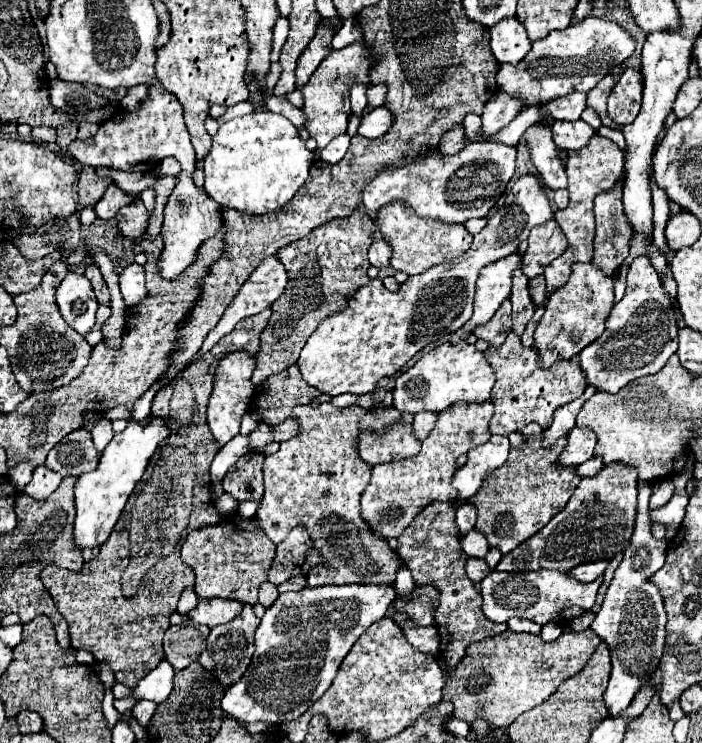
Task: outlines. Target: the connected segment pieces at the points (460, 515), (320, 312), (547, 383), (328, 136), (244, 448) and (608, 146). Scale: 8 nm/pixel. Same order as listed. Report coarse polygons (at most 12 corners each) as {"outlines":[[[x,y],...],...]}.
{"outlines":[[[463,504],[456,510],[455,521],[463,536],[475,526],[477,509]],[[335,218],[277,252],[303,260],[271,306],[253,382],[283,372],[369,282],[377,226]],[[515,332],[485,350],[497,374],[491,434],[545,430],[587,380],[577,360],[549,370]],[[371,46],[333,50],[301,88],[323,150],[347,132],[349,90],[369,86]],[[247,412],[239,434],[217,452],[211,482],[223,476],[249,452],[249,434],[257,428]],[[597,134],[567,152],[569,240],[545,268],[547,294],[593,260],[593,198],[621,180],[625,152]]]}

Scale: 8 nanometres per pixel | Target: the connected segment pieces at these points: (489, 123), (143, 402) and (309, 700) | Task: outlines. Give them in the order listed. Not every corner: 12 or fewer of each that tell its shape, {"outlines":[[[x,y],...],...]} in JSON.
{"outlines":[[[493,94],[483,110],[487,136],[505,128],[523,102],[505,94]],[[155,384],[133,404],[133,418],[141,422],[151,414],[151,402],[165,384]],[[305,586],[267,608],[221,708],[283,724],[331,686],[393,586]]]}

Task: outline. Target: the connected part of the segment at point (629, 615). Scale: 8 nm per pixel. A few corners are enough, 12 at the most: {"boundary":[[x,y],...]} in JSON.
{"boundary":[[639,481],[635,532],[591,624],[611,650],[611,716],[653,676],[667,614],[651,576],[651,534]]}

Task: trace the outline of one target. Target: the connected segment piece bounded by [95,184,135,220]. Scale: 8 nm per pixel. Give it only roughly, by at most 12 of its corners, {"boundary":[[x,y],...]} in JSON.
{"boundary":[[115,184],[107,188],[95,204],[101,220],[111,220],[115,214],[133,202],[135,196],[125,194]]}

